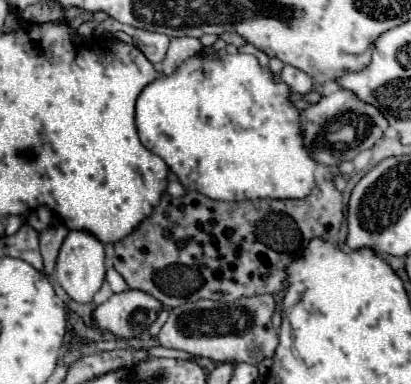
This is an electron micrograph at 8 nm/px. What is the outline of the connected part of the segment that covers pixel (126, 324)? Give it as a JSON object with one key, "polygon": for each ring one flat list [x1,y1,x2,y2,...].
{"polygon":[[128,289,114,293,106,303,98,305,94,311,94,321,100,329,112,331,116,337,134,337,154,323,162,309,164,305,152,295,138,289]]}

